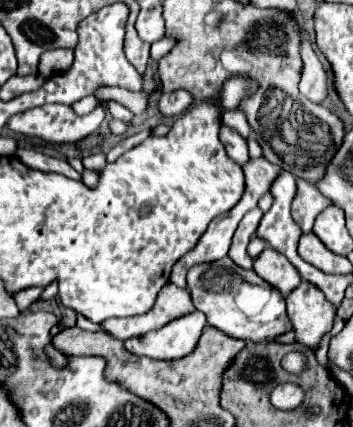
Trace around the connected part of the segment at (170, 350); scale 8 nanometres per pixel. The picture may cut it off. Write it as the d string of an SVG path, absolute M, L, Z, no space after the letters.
M194 310L140 338L128 338L124 342L124 348L138 356L148 356L156 360L176 360L194 350L204 324L204 314Z

